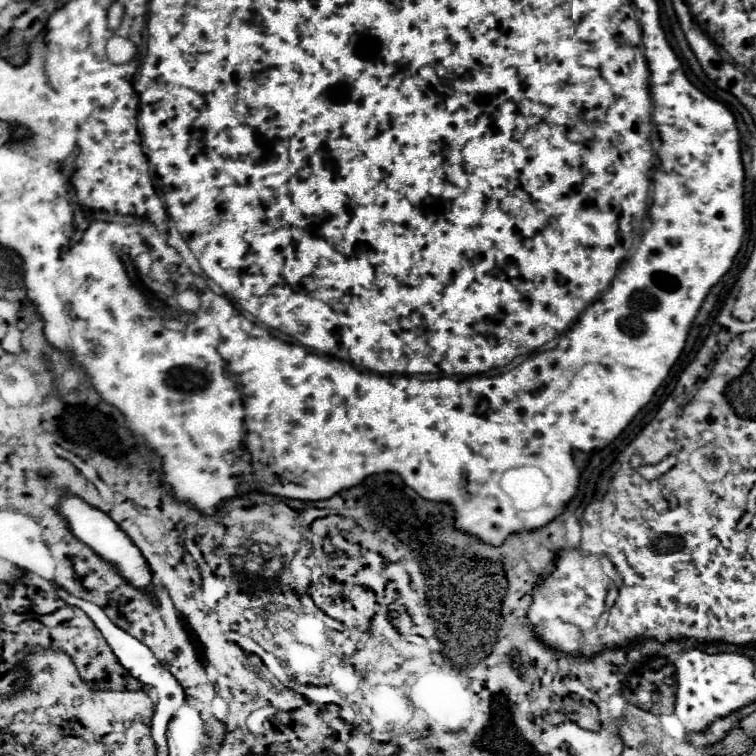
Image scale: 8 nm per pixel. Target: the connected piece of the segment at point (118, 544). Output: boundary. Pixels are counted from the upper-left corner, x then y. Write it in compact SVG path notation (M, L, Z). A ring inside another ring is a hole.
M65 496L59 500L59 514L69 522L71 532L87 546L91 546L103 560L115 564L119 568L119 572L123 574L123 578L133 584L135 588L149 588L151 584L151 570L145 562L145 558L141 556L139 548L125 536L123 530L119 530L119 526L101 510L91 508L87 502L75 498L75 496Z

